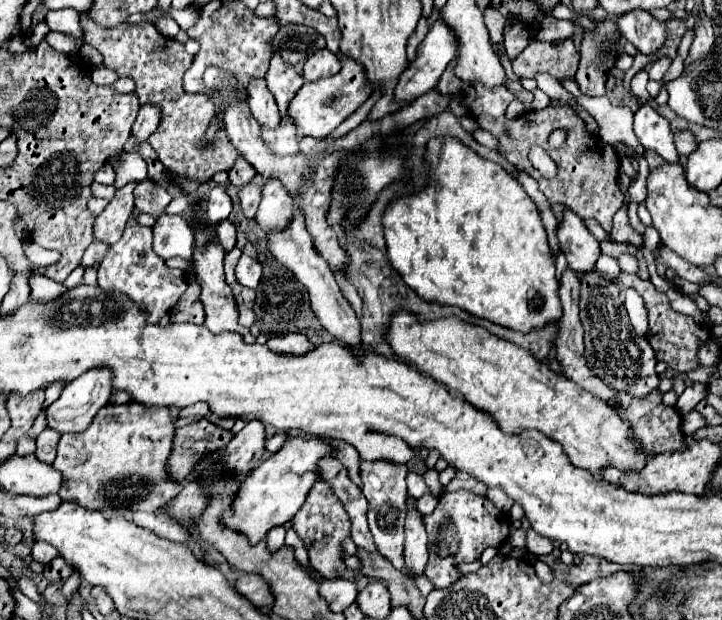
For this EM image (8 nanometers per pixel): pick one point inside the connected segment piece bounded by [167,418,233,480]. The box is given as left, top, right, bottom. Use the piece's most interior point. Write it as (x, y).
(192, 441)

